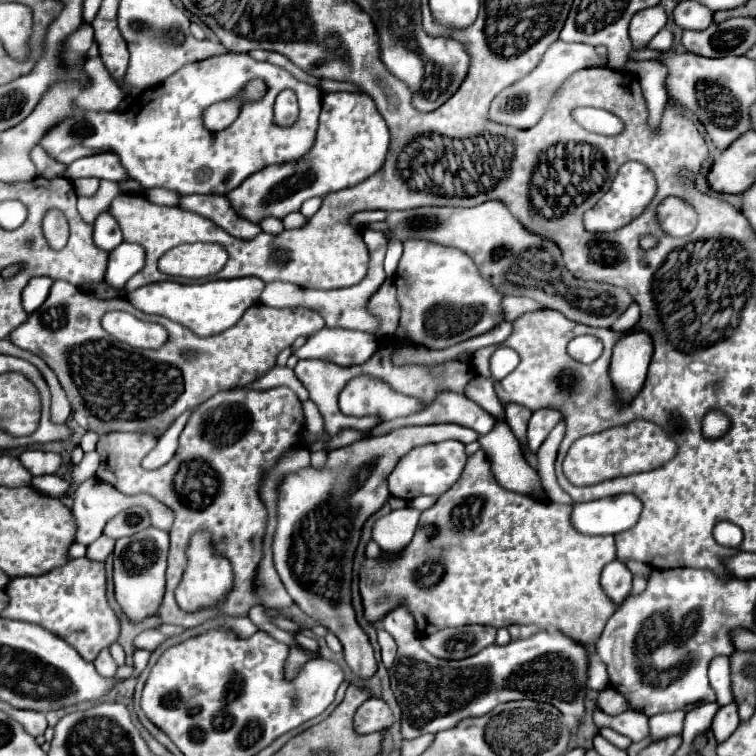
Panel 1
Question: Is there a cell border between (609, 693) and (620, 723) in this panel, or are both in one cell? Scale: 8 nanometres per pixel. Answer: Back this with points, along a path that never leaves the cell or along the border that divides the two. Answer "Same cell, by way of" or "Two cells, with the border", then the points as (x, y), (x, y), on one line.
Two cells, with the border (599, 708), (603, 713), (609, 715), (618, 715), (623, 714), (624, 712), (633, 711)

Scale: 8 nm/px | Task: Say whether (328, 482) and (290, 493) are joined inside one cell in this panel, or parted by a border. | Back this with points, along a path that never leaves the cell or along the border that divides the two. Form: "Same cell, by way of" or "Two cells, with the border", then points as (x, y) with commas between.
Same cell, by way of (309, 490)

